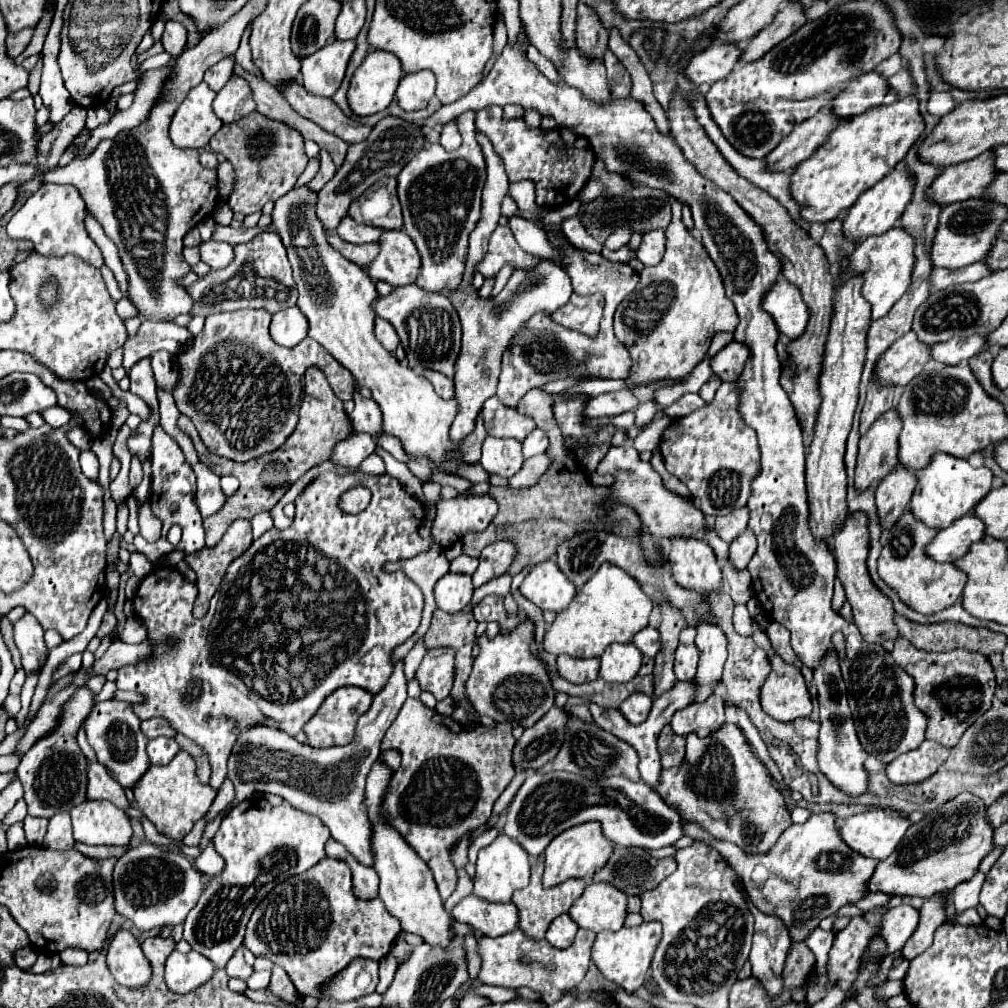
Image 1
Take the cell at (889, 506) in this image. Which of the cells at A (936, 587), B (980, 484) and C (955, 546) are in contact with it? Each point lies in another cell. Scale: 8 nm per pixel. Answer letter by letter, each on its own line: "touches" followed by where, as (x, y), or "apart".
A: touches (897, 520)
B: touches (913, 489)
C: apart

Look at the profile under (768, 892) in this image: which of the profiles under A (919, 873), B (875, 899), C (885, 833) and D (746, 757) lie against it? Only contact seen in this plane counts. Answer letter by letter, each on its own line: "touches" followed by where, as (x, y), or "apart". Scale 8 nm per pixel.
A: touches (871, 877)
B: touches (862, 898)
C: touches (852, 848)
D: touches (733, 842)

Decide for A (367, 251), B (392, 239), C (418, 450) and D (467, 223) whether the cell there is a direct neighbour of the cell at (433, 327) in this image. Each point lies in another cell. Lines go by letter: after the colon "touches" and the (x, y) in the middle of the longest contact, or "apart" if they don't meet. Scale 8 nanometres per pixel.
A: apart
B: touches (403, 286)
C: touches (412, 368)
D: touches (427, 290)

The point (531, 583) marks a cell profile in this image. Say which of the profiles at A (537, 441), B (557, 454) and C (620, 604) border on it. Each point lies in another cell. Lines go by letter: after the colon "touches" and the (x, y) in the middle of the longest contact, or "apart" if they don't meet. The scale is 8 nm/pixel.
A: apart
B: touches (543, 561)
C: touches (570, 602)

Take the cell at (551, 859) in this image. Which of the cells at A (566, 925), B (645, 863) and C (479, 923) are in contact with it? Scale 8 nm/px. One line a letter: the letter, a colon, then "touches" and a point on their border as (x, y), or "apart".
A: apart
B: touches (604, 864)
C: apart

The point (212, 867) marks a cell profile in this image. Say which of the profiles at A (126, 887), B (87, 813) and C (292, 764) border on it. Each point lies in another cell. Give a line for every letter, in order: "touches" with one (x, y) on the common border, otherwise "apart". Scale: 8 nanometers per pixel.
A: touches (200, 870)
B: apart
C: touches (206, 844)

